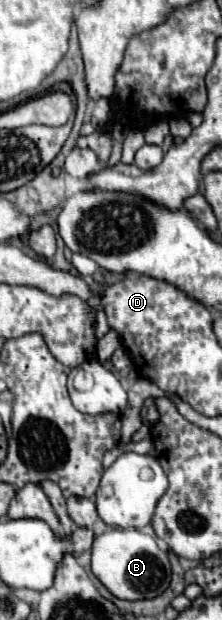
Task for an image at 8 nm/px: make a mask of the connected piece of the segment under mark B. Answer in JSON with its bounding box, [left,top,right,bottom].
[92,528,170,600]

